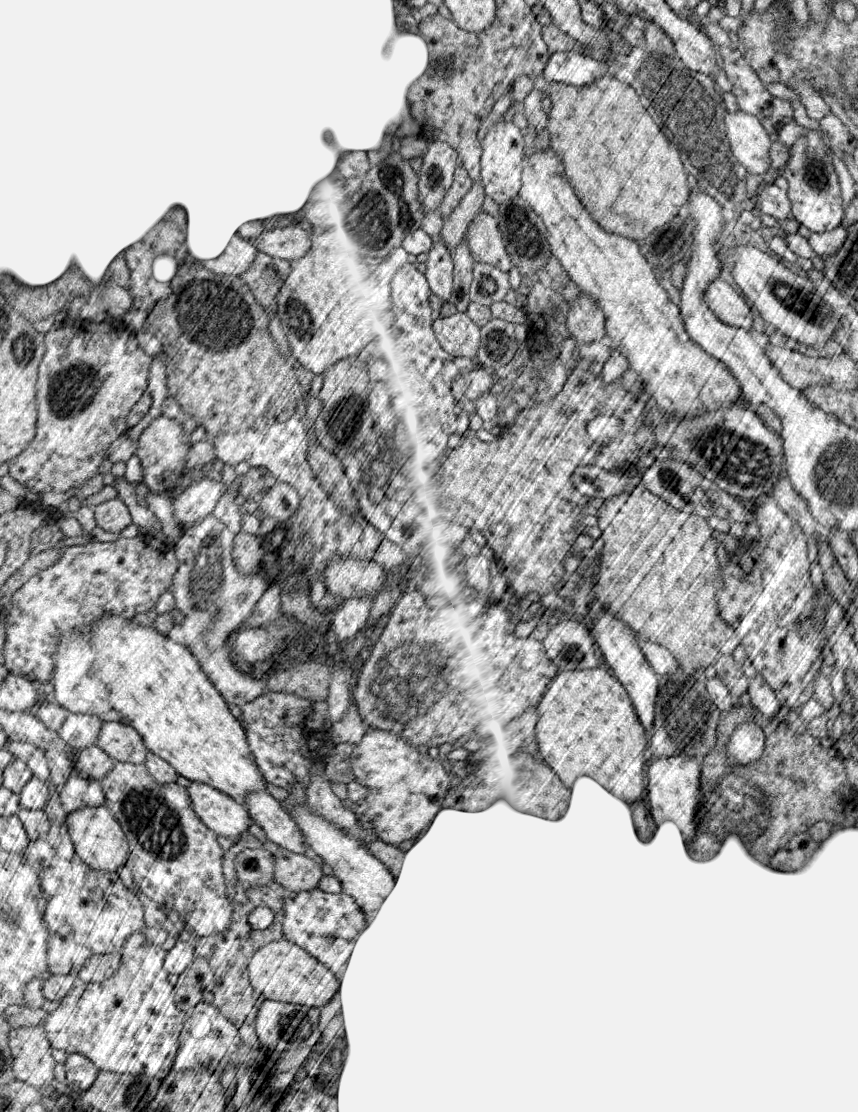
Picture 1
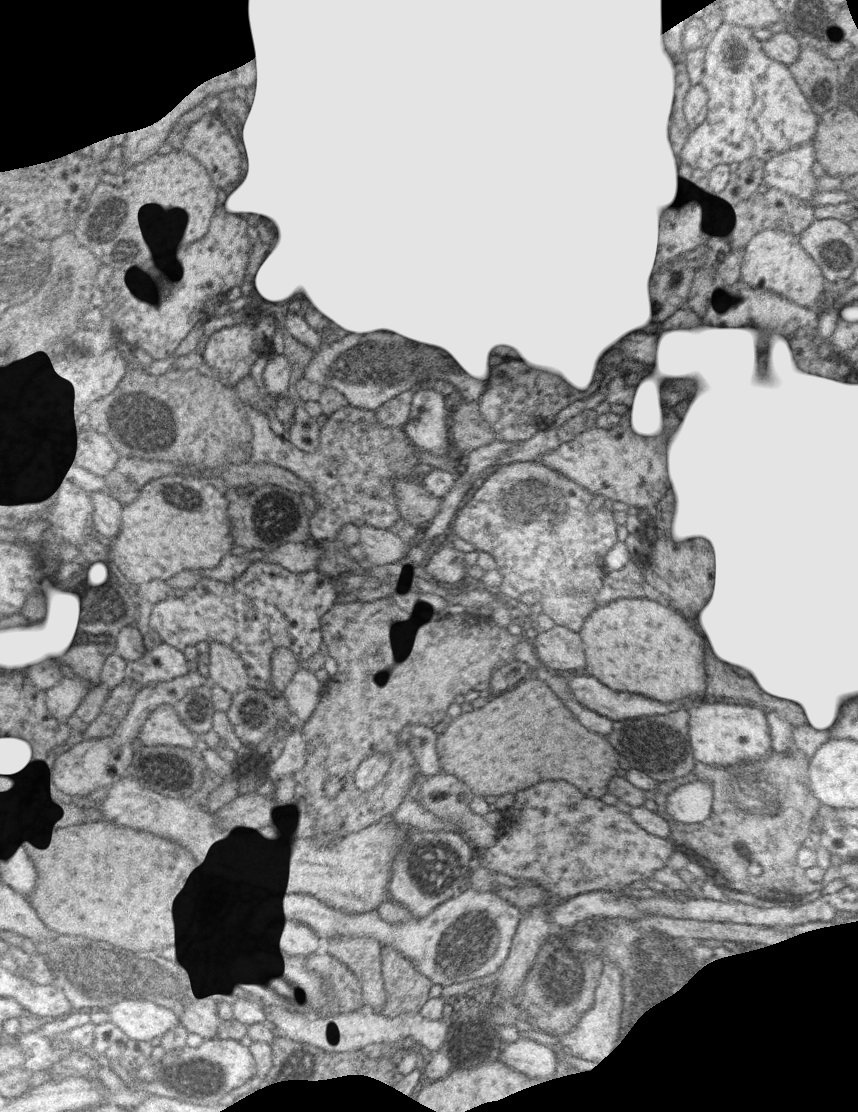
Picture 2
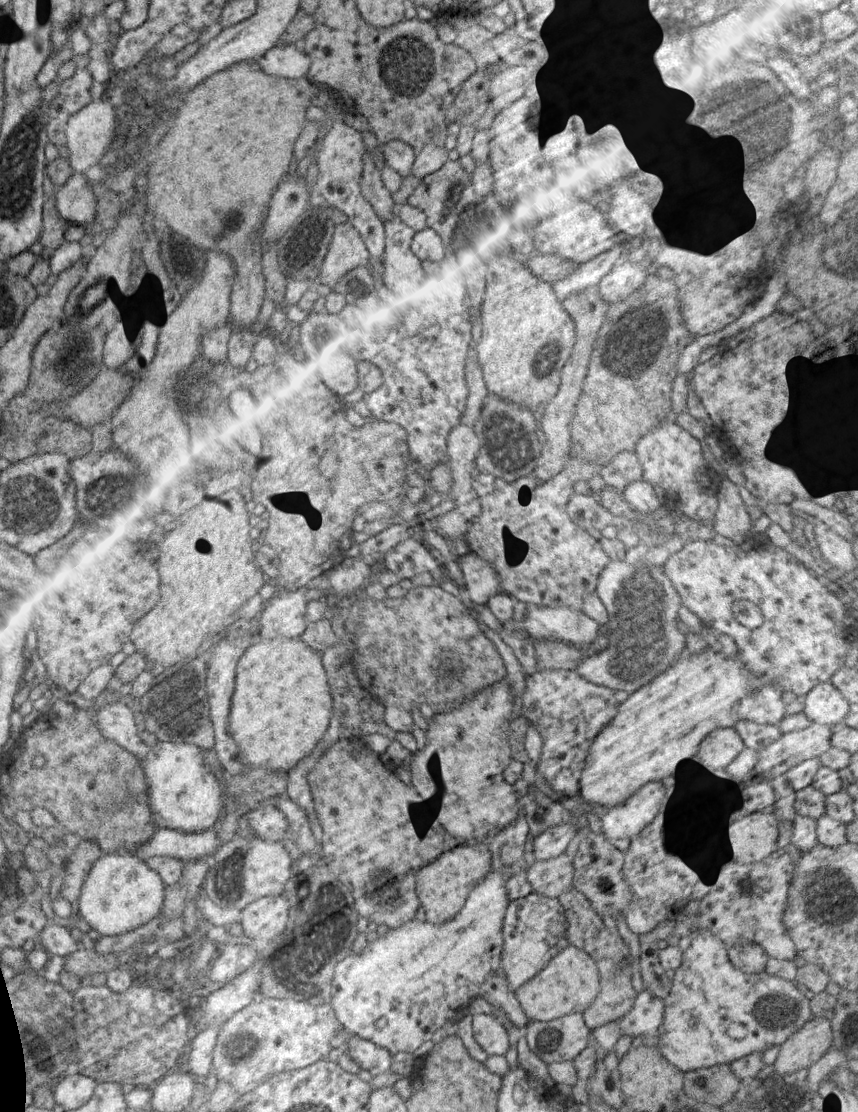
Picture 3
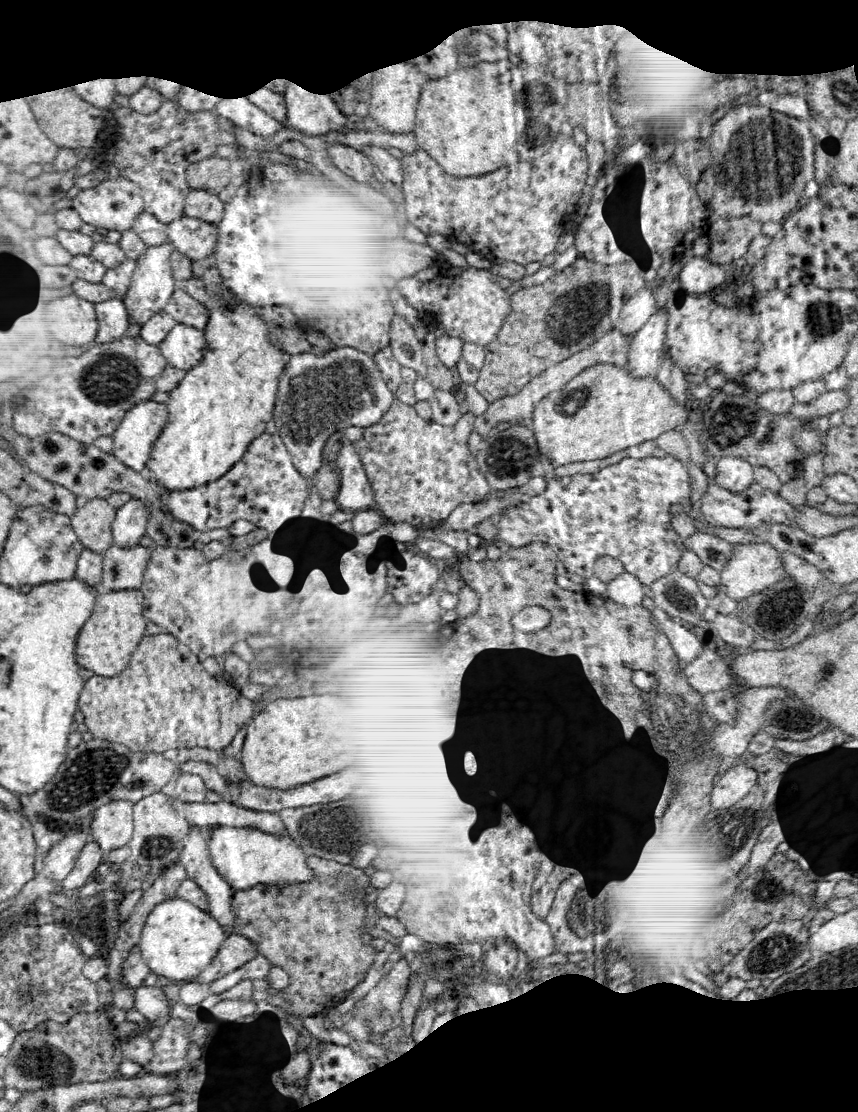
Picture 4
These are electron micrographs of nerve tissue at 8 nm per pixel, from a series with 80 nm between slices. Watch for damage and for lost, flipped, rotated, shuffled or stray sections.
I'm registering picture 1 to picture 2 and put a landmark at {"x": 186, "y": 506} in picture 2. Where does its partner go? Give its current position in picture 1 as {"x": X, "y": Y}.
{"x": 313, "y": 328}

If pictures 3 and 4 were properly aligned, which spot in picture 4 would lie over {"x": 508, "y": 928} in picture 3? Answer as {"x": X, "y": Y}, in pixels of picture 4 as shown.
{"x": 52, "y": 577}

